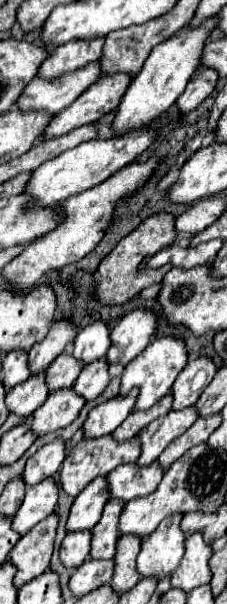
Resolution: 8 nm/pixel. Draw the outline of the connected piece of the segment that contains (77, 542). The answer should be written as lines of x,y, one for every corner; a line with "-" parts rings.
91,531
67,533
59,549
61,563
71,571
77,569
89,555
89,541
91,541

